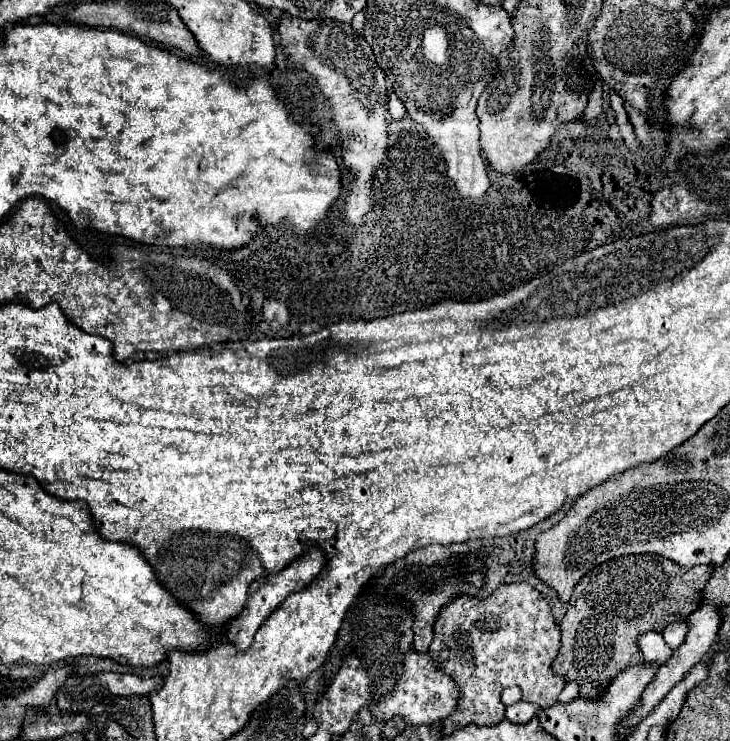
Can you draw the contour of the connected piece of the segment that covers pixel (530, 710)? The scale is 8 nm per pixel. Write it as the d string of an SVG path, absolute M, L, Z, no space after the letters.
M515 703L511 707L507 707L507 713L505 713L505 719L511 721L511 723L527 723L531 717L535 717L535 713L539 711L541 707L537 705L531 705L531 703Z

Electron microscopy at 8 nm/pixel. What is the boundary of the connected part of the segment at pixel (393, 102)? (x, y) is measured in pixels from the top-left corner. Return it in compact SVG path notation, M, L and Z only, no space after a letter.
M390 85L387 86L387 89L388 89L387 93L388 102L386 106L389 107L388 111L393 121L400 121L401 117L407 116L406 108L403 102L398 98L396 93L392 90L392 87Z

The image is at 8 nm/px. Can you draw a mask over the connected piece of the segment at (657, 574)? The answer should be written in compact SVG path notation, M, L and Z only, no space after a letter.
M635 553L635 555L621 555L613 557L589 571L567 603L567 615L561 619L561 649L557 659L553 661L553 671L567 681L577 681L581 685L579 695L595 699L597 695L605 693L609 679L623 671L631 663L641 663L643 653L637 647L639 635L647 631L663 631L673 621L687 619L703 599L703 589L713 573L711 565L697 565L697 567L681 567L671 559L655 553Z

